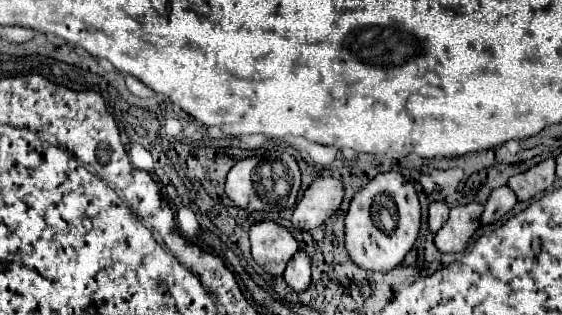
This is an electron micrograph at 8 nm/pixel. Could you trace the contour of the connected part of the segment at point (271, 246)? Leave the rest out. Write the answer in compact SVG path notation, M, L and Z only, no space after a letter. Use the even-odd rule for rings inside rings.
M261 220L251 226L251 252L257 264L261 264L269 274L281 276L289 258L299 250L293 234L273 220Z

